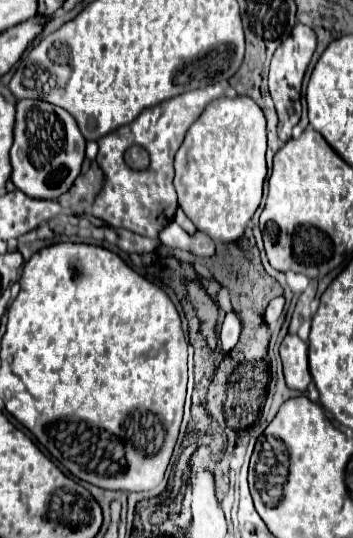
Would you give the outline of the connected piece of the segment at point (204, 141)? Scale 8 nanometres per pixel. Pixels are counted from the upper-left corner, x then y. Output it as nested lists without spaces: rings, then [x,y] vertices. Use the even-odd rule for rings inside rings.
[[[238,95],[234,99],[214,99],[190,125],[184,143],[176,153],[174,167],[178,205],[192,219],[196,229],[208,233],[214,241],[236,241],[238,237],[242,237],[246,223],[252,219],[262,199],[262,185],[266,177],[266,117],[262,109],[246,95]]]

